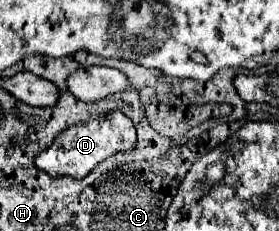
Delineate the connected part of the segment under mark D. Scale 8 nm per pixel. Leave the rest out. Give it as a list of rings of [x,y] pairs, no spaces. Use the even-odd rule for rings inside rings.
[[[108,113],[104,119],[88,121],[82,125],[74,125],[58,135],[54,143],[36,157],[36,167],[50,177],[72,177],[84,179],[98,163],[116,155],[116,153],[130,153],[136,147],[136,129],[132,121],[124,113]]]

